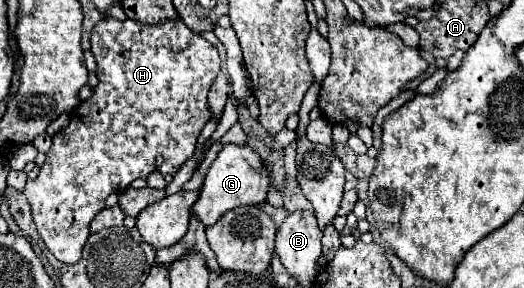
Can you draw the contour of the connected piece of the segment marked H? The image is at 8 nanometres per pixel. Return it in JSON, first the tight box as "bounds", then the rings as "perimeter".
{"bounds":[24,18,220,264],"perimeter":[[[104,18],[104,20],[98,22],[98,26],[92,32],[92,54],[94,54],[94,58],[98,62],[96,74],[100,78],[100,84],[94,88],[94,96],[88,98],[86,102],[82,102],[78,106],[78,110],[74,110],[70,114],[70,124],[64,130],[60,130],[58,134],[54,134],[52,148],[46,152],[46,164],[40,168],[38,178],[36,180],[28,180],[26,182],[26,188],[24,188],[24,196],[30,202],[32,218],[34,218],[34,224],[36,224],[36,230],[38,230],[40,238],[44,240],[44,244],[48,246],[48,250],[60,262],[64,262],[64,264],[74,264],[76,260],[80,260],[82,248],[84,248],[84,244],[86,244],[86,240],[90,236],[90,222],[104,208],[104,202],[106,202],[106,198],[112,192],[122,192],[126,186],[130,186],[132,180],[136,180],[136,178],[148,178],[148,174],[154,172],[154,170],[160,170],[162,174],[174,176],[178,172],[178,168],[194,154],[198,134],[204,128],[204,124],[210,120],[210,110],[208,110],[206,96],[208,96],[208,90],[210,90],[212,82],[216,80],[216,76],[220,72],[220,56],[218,56],[218,50],[208,40],[204,40],[200,34],[192,32],[190,28],[186,28],[186,24],[182,24],[182,20],[166,22],[166,24],[158,24],[158,26],[144,26],[144,24],[138,24],[134,20],[120,22],[120,20]]]}

